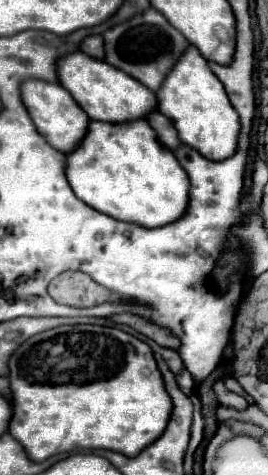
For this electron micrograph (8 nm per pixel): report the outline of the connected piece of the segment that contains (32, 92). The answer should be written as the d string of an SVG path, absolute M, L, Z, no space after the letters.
M34 81L34 83L26 83L22 85L22 99L26 103L26 109L38 129L38 133L58 151L62 151L64 155L72 153L74 149L80 147L82 139L88 133L88 125L90 119L88 115L82 111L82 107L78 107L78 103L74 103L72 95L56 83L42 83L42 81Z

